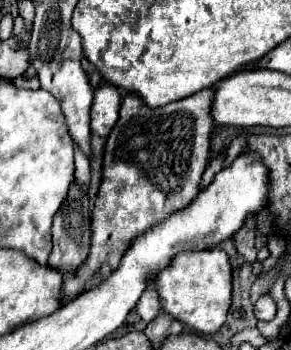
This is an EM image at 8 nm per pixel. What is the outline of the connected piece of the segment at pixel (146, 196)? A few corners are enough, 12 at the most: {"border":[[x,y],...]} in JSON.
{"border":[[216,86],[128,94],[64,300],[200,190]]}

